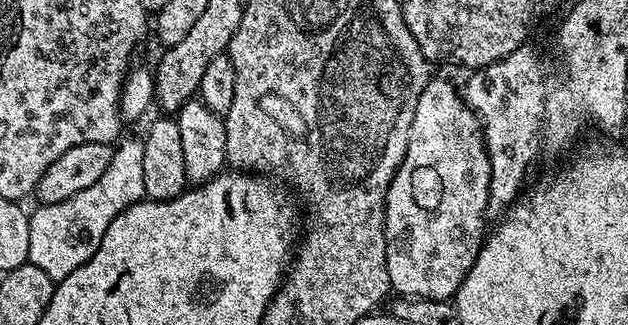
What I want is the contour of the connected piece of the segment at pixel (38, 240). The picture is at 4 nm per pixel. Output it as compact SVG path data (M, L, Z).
M121 139L115 145L110 166L106 166L106 174L94 182L87 190L78 190L70 198L53 204L40 204L37 212L28 217L30 226L30 250L28 263L38 266L45 274L50 274L53 282L65 280L82 262L86 262L98 250L102 242L102 234L132 204L145 199L142 186L142 146L143 139Z

